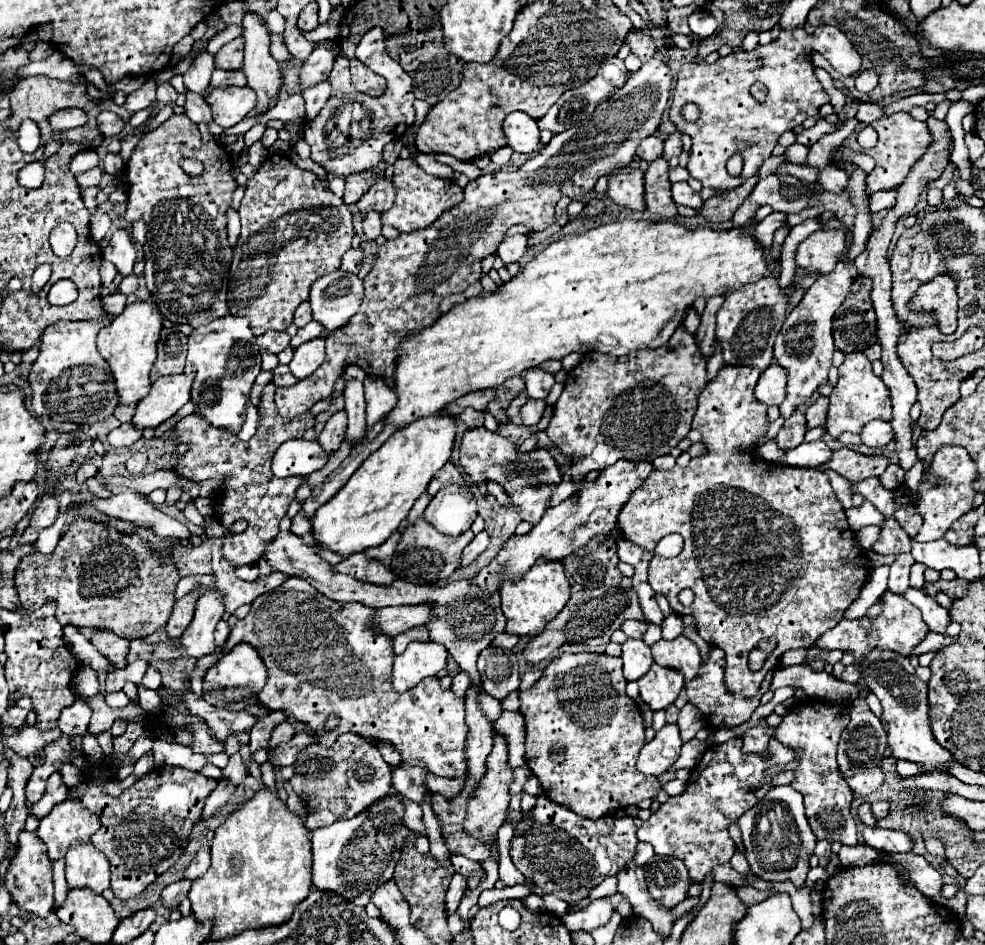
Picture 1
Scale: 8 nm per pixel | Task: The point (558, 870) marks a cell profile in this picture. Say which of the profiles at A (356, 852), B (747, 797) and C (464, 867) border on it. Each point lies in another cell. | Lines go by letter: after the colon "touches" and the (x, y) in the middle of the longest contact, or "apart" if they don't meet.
A: apart
B: touches (637, 831)
C: apart

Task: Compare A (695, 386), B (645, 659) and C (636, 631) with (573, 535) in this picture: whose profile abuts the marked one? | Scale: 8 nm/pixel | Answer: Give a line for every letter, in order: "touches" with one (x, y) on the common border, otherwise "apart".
A: touches (626, 461)
B: apart
C: apart

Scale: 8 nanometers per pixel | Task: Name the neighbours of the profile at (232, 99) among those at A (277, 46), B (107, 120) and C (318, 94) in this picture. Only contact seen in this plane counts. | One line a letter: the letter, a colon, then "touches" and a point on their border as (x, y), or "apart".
A: apart
B: apart
C: apart

